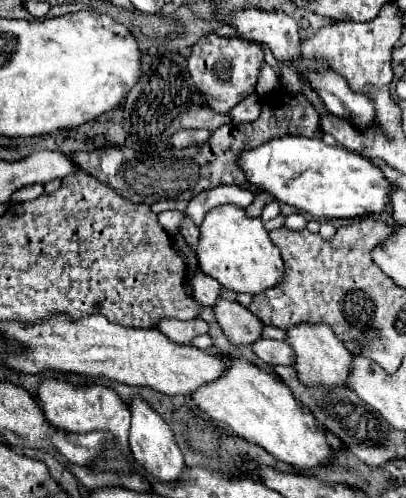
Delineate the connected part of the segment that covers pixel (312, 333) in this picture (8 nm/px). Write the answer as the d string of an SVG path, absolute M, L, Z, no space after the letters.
M297 326L287 330L287 342L293 346L297 354L297 374L301 384L305 386L325 386L325 388L337 388L349 386L349 376L353 370L353 354L343 346L343 342L335 336L335 332L325 326Z

